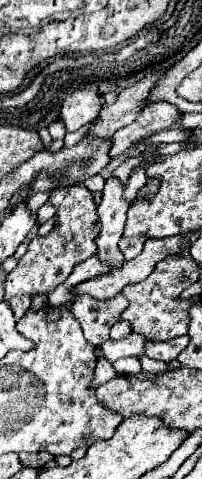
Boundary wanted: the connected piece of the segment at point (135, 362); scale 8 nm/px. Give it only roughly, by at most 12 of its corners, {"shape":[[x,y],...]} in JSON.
{"shape":[[138,357],[121,358],[113,363],[119,374],[142,371]]}

